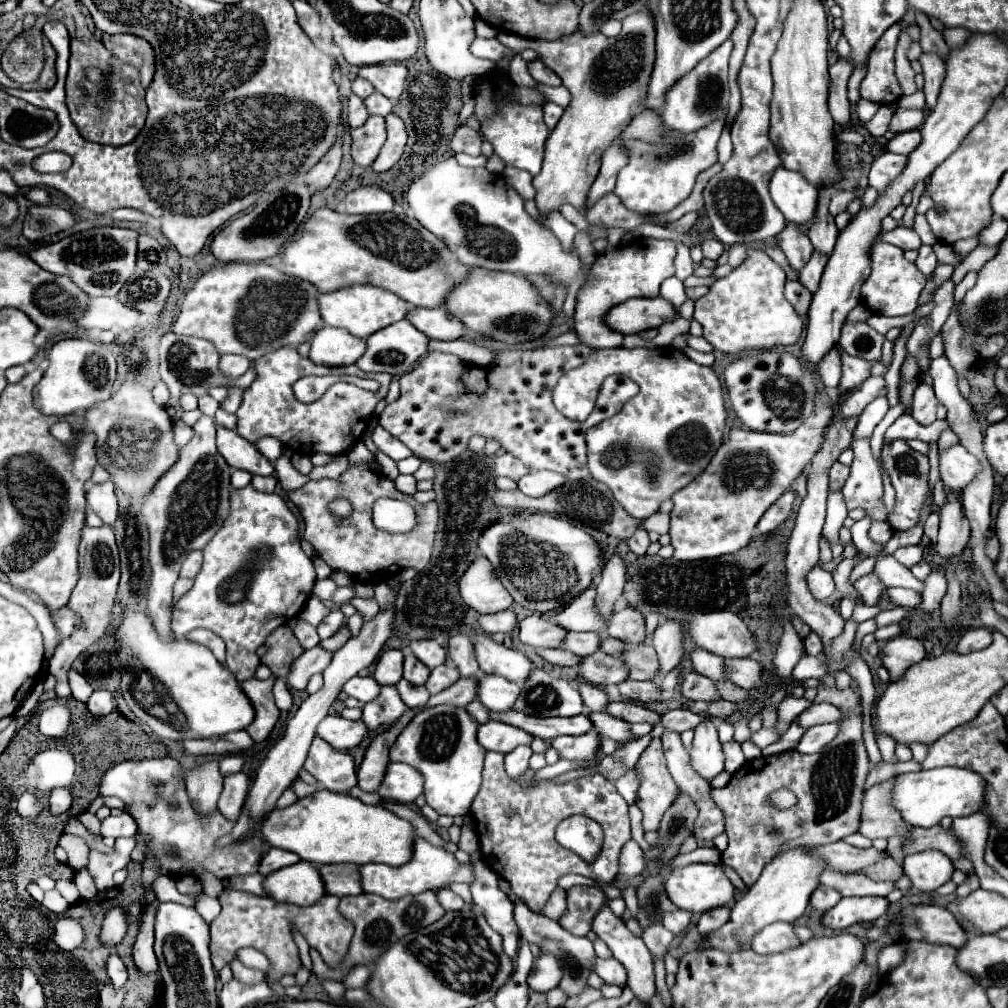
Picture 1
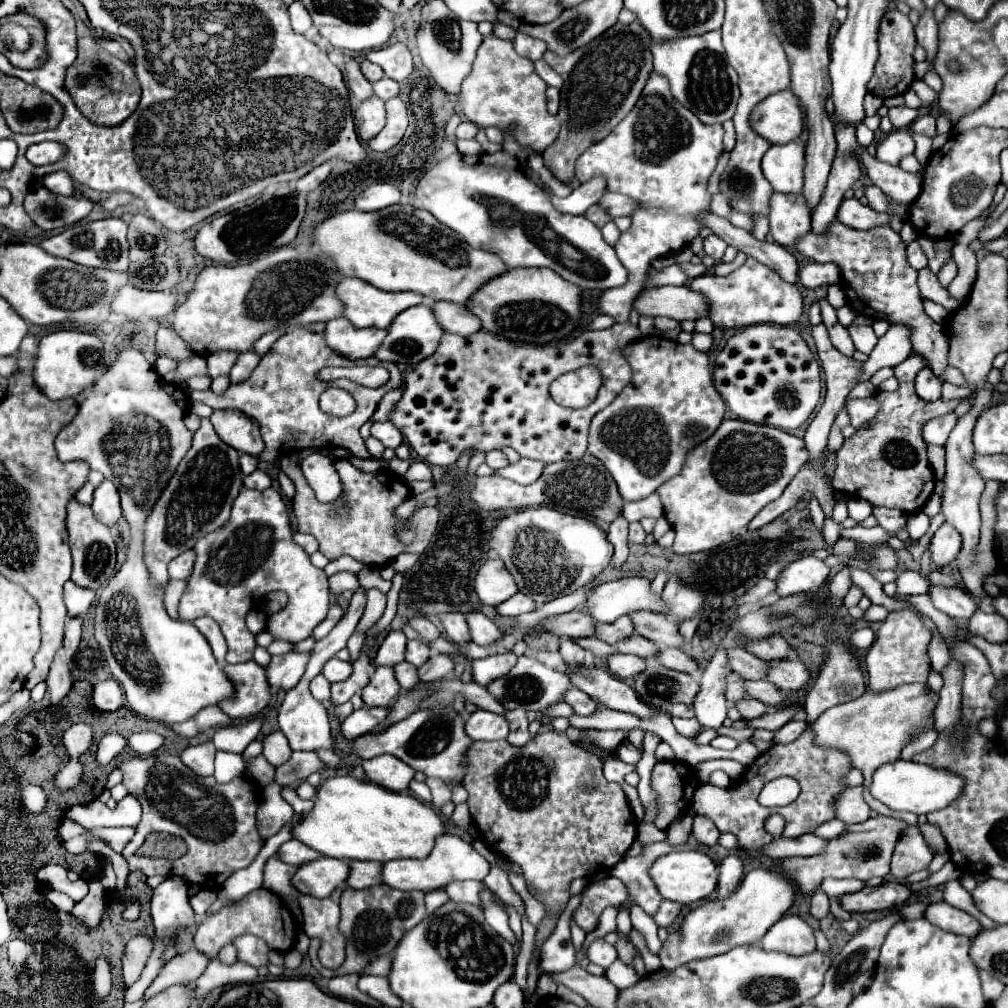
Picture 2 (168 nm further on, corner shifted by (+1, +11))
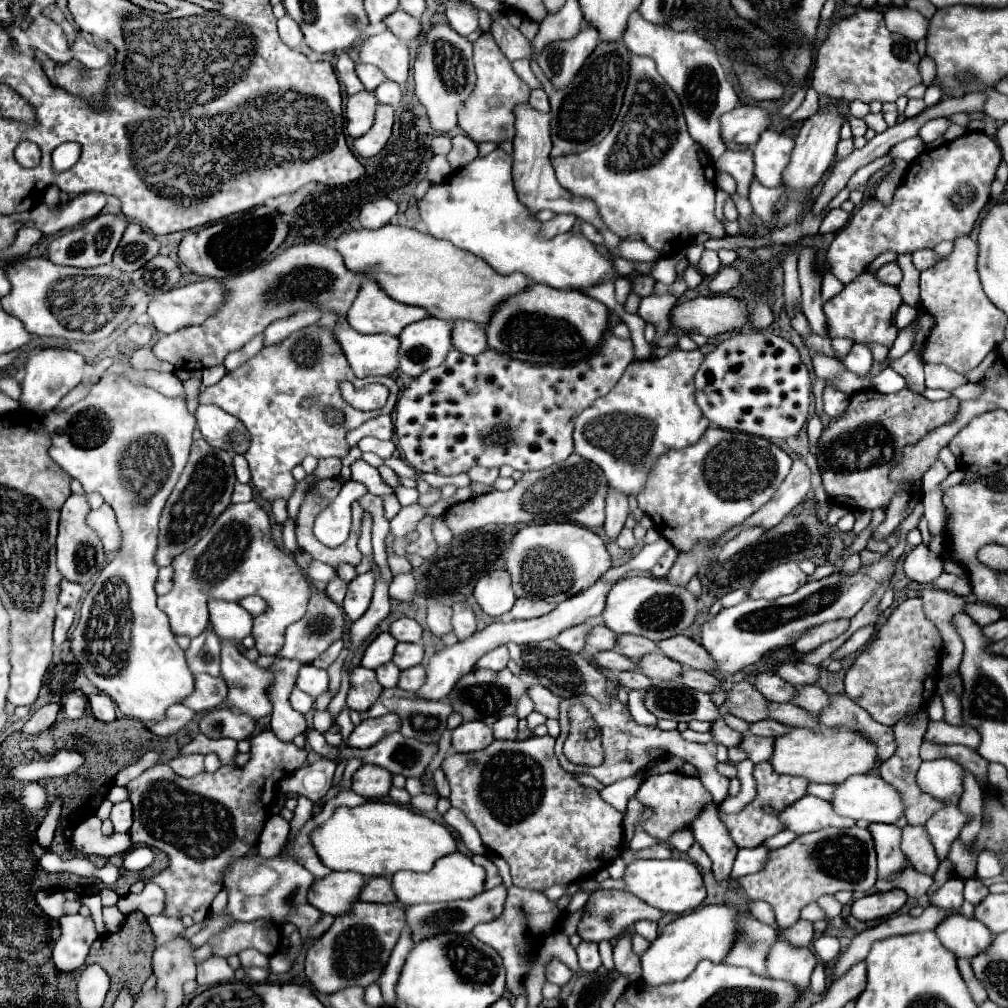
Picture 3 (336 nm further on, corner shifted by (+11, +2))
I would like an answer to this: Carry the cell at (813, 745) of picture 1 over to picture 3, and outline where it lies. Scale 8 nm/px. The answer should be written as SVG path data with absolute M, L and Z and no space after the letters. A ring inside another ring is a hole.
M746 734L746 738L742 740L740 744L746 752L748 752L748 758L752 762L764 762L764 760L770 760L772 758L772 746L774 746L774 738L770 736L752 736L752 734Z

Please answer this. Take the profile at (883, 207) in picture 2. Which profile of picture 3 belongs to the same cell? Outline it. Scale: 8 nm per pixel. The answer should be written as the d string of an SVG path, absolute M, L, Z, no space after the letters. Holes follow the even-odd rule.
M866 268L862 274L858 274L858 278L854 278L850 284L846 284L840 294L836 294L832 300L828 300L824 304L824 314L826 314L828 326L830 326L830 338L848 336L858 344L880 342L890 348L898 336L894 316L896 316L900 304L902 304L902 296L898 287L880 282L876 278L876 274Z

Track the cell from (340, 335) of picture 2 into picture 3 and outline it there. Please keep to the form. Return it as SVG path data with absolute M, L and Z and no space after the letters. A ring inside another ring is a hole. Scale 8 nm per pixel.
M340 318L338 324L334 326L334 338L344 350L344 356L358 378L378 376L378 374L384 376L384 374L392 374L398 368L398 344L400 342L396 336L390 336L390 334L368 334L366 336L366 334L352 330L346 318Z

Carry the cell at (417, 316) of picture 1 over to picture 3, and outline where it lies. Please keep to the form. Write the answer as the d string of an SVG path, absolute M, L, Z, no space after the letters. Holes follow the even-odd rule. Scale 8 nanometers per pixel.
M454 320L452 322L452 346L464 354L476 356L488 348L484 326L470 320Z

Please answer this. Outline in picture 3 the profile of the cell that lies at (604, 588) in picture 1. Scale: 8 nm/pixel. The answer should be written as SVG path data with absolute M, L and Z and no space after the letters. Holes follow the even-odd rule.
M610 490L606 498L606 522L604 522L604 532L610 540L614 540L620 534L626 518L628 518L628 498Z

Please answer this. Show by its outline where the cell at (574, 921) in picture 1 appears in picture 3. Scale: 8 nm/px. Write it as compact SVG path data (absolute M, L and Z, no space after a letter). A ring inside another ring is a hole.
M596 890L592 892L590 900L584 906L582 912L582 920L578 924L578 936L584 938L618 938L620 934L624 934L624 930L628 926L632 926L638 920L660 920L662 912L648 906L646 902L642 902L640 898L636 898L634 894L626 894L624 890Z

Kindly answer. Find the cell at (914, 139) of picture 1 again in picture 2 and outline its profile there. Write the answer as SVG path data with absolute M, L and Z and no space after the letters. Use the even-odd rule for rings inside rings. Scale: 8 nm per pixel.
M924 115L924 117L918 117L912 125L910 125L912 131L916 133L922 133L926 137L934 137L936 135L936 119L932 115Z

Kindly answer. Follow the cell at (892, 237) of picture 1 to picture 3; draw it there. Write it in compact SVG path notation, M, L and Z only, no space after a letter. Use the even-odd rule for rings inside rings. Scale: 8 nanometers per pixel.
M842 208L830 210L828 216L822 220L820 234L828 234L828 232L838 232L838 230L842 230L842 228L848 224L848 218L850 218L850 214L844 212Z

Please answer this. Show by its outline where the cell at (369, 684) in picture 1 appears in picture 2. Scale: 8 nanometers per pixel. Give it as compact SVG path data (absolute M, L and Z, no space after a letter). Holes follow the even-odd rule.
M332 657L330 661L326 661L326 665L322 667L322 675L330 681L330 683L338 683L344 681L346 677L350 677L352 673L352 665L348 661L340 661L336 657Z

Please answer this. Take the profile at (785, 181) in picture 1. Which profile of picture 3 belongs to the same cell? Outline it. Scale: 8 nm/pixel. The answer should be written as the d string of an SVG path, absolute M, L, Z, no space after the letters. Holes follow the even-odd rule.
M768 130L760 136L754 152L754 176L766 188L780 188L784 184L782 174L788 166L788 158L794 150L794 140L788 134Z

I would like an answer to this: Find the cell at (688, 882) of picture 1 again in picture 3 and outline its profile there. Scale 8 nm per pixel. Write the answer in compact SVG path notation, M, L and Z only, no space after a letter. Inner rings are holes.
M668 858L668 860L636 860L626 866L624 872L626 888L644 900L646 904L672 914L684 914L698 908L706 898L706 888L702 882L702 874L694 862L682 858Z

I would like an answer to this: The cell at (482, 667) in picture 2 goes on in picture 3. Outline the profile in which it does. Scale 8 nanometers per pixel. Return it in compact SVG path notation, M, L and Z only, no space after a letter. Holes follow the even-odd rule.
M500 646L500 648L484 654L478 660L476 668L488 668L488 670L496 670L498 672L498 670L506 668L506 662L508 662L508 650L506 650L506 646Z

